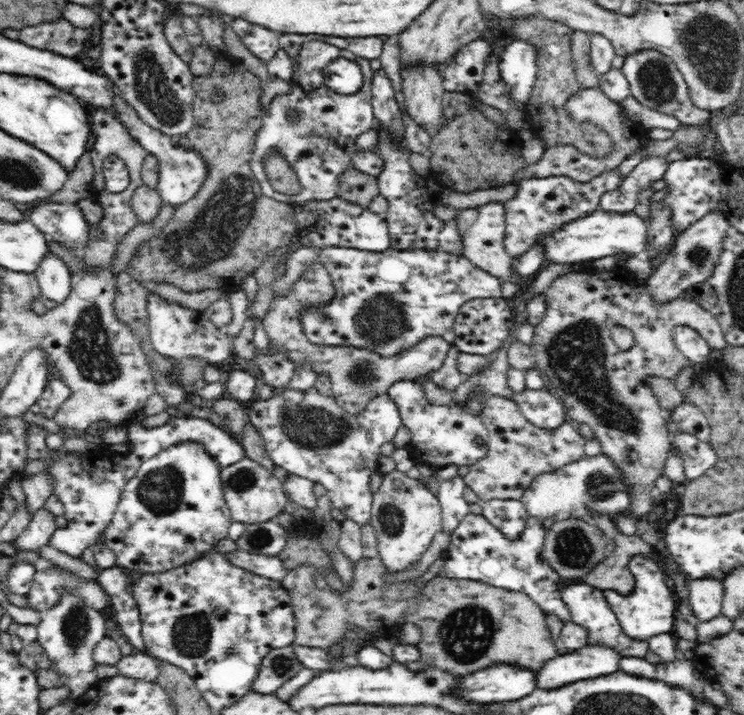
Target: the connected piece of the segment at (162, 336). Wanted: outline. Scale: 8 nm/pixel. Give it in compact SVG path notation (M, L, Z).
M147 291L147 298L149 337L154 350L162 356L177 361L182 358L203 358L210 364L223 367L224 363L234 355L231 338L223 328L217 327L203 316L203 312L164 300L160 295L150 291Z

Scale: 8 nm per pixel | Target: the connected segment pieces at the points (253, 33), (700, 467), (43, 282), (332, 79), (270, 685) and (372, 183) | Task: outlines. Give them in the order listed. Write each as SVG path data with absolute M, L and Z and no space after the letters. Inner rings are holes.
M232 20L231 27L233 31L240 37L244 46L264 62L270 62L274 58L274 54L278 52L279 48L279 32L272 32L266 30L262 26L254 26L248 24L246 20Z
M687 432L670 437L672 446L680 450L687 479L696 479L715 466L718 456L709 442L698 440L696 436Z
M56 255L44 256L34 274L40 294L47 297L47 300L54 301L57 305L62 305L67 300L71 290L71 273Z
M340 57L322 68L324 84L340 95L359 94L364 87L360 65Z
M295 646L271 650L263 659L252 690L260 695L275 694L288 680L291 680L304 666L296 657Z
M354 168L345 169L339 186L337 198L355 203L364 209L369 207L376 196L380 196L377 178Z

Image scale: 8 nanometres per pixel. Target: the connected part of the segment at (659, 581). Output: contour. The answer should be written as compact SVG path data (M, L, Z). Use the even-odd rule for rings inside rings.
M644 556L632 557L629 560L628 568L633 574L636 586L633 586L632 594L619 593L614 590L603 590L608 604L616 612L622 630L636 640L644 640L656 634L674 632L674 612L676 612L676 600L674 593L666 586L666 574L662 572L656 561L645 559Z

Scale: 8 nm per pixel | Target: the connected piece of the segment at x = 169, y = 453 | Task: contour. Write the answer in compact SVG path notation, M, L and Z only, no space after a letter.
M186 442L166 448L156 457L144 461L123 488L114 520L102 532L106 546L116 554L118 566L142 572L159 574L183 564L190 564L198 554L214 553L213 546L229 536L228 527L233 521L223 495L220 465L209 456L203 444Z

